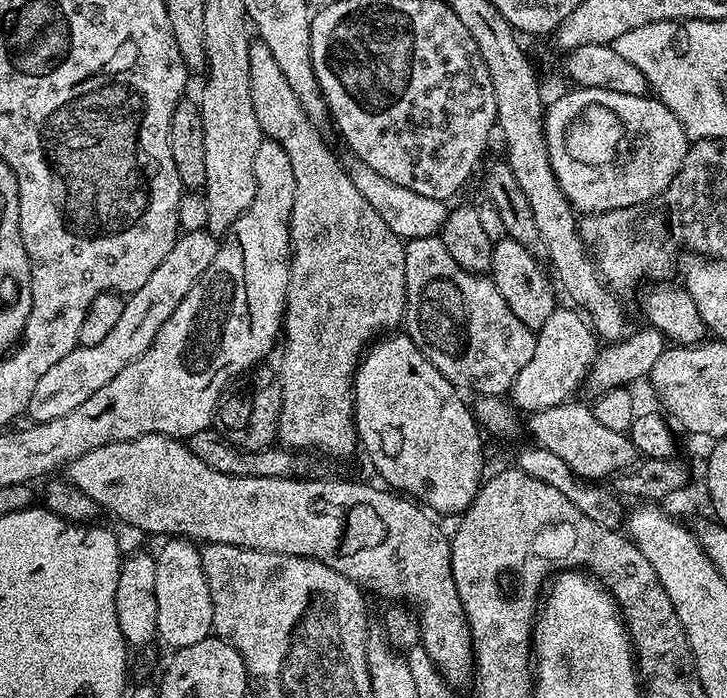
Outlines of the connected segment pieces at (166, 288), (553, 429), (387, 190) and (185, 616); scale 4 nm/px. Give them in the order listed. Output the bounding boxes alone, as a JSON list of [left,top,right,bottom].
[[27,230,221,424],[526,402,637,482],[339,151,450,241],[155,539,213,649]]

